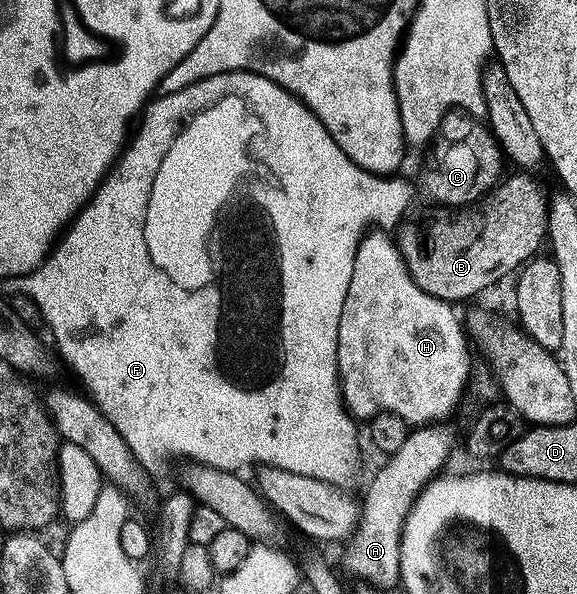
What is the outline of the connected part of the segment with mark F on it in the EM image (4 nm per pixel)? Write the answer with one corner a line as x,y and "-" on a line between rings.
249,71
219,73
210,78
199,80
179,92
171,92
170,94
154,97
144,107
143,117
140,122
141,127
138,128
137,135
135,135
135,130
131,141
122,149
115,165
102,178
99,185
97,185
97,190
90,196
89,201
82,206
76,218
65,227
53,249
45,255
44,260
38,264
35,270
31,271
30,274
24,275
23,283
25,282
25,285
23,285
23,291
31,300
35,300
35,304
41,313
42,323
46,327
49,325
50,332
57,337
57,350
65,357
66,364
81,377
82,384
86,386
84,389
91,395
92,401
97,403
98,410
103,416
107,416
107,420
111,420
111,424
115,424
115,428
123,436
123,440
127,442
133,455
136,456
138,462
150,475
160,472
161,454
165,458
189,458
185,460
193,464
214,466
220,470
224,470
230,464
233,464
229,462
235,461
236,458
254,458
254,463
257,464
269,463
272,466
286,469
288,472
298,473
299,476
314,477
315,480
326,481
329,485
349,488
349,485
353,482
353,474
345,467
344,458
357,458
360,456
361,450
357,447
358,423
353,415
345,409
345,400
341,396
341,383
337,376
339,317
342,316
343,301
346,300
347,288
350,287
357,245
369,228
367,226
375,224
377,226
374,227
382,231
394,231
402,223
403,219
401,218
408,210
415,196
414,186
407,179
401,178
402,175
399,174
371,174
359,168
335,144
334,138
327,132
322,122
297,97
287,92
281,85
267,80
261,74
253,74

